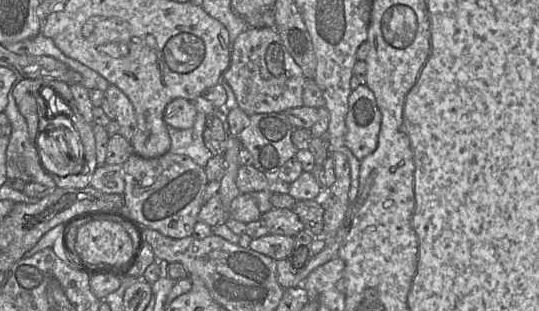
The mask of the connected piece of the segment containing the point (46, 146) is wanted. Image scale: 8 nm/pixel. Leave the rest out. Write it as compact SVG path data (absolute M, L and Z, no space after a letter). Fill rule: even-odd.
M69 117L68 120L65 120L64 118L62 124L57 124L57 125L62 125L67 129L73 130L73 133L77 138L76 141L78 147L76 147L76 150L74 151L72 145L68 146L63 136L60 136L60 139L55 139L50 137L48 135L48 131L46 132L46 129L44 127L43 128L44 133L41 134L41 132L37 132L37 138L36 138L38 145L41 149L44 166L49 174L52 173L60 177L79 174L82 172L84 167L84 154L85 154L84 146L79 136L79 132L75 130L73 127L71 127Z

